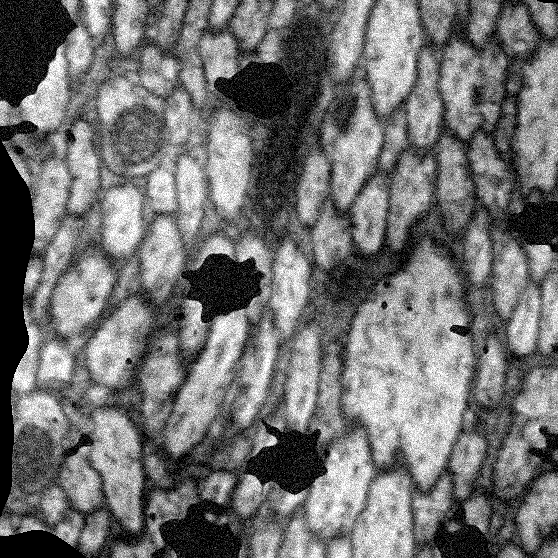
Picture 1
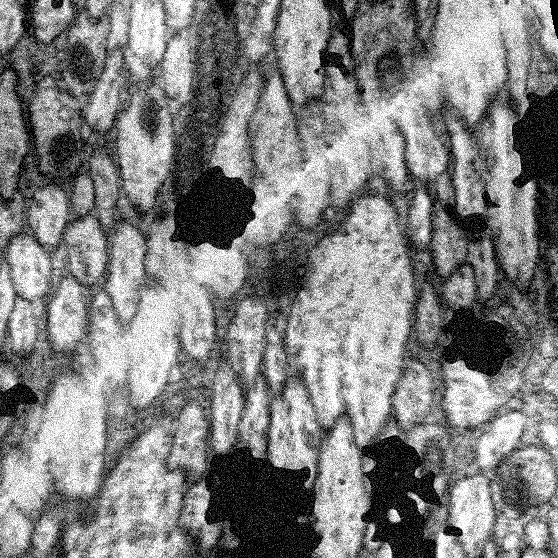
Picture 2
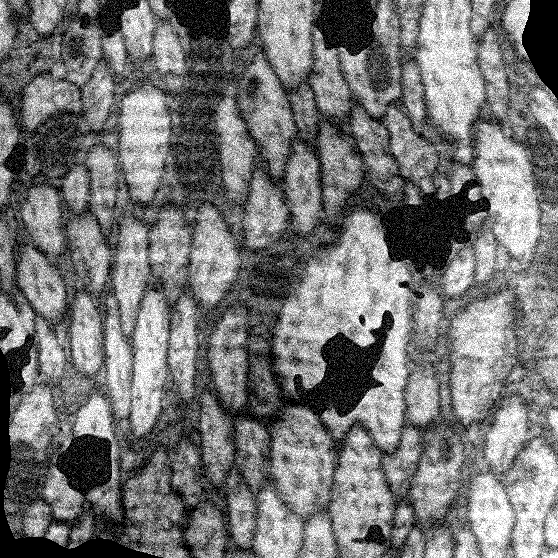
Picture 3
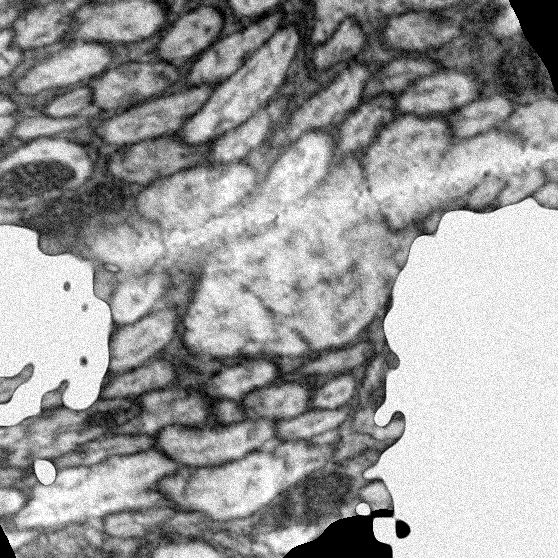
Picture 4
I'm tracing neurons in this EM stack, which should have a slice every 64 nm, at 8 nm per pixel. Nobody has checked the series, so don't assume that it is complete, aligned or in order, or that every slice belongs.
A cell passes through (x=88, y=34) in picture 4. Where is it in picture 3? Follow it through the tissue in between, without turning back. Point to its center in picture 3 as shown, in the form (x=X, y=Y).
(x=43, y=285)

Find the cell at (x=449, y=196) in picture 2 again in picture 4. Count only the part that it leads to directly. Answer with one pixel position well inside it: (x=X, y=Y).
(x=227, y=411)

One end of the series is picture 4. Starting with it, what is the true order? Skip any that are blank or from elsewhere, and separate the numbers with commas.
4, 2, 3, 1

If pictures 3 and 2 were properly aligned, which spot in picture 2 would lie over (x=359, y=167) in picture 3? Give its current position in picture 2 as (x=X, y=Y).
(x=371, y=175)

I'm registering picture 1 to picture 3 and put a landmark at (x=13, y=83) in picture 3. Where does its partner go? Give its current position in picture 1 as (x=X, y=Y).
(x=90, y=80)

